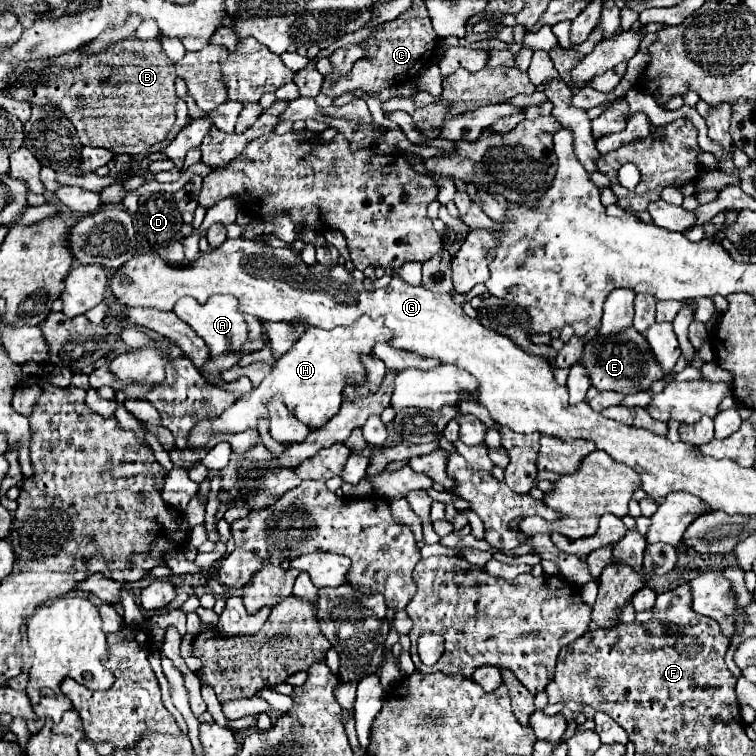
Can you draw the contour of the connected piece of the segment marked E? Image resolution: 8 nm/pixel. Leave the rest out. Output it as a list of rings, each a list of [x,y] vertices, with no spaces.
[[[627,328],[627,330],[623,330],[619,334],[611,334],[611,336],[595,336],[593,340],[585,342],[579,364],[583,364],[587,368],[591,384],[597,390],[615,390],[621,394],[649,390],[651,382],[663,376],[663,370],[655,362],[647,340],[635,328]]]

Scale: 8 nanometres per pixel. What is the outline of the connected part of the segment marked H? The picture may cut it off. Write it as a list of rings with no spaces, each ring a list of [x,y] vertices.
[[[359,318],[351,326],[337,326],[333,330],[321,328],[307,328],[299,342],[273,366],[269,376],[243,398],[239,398],[231,408],[227,408],[217,418],[203,418],[193,426],[189,434],[189,448],[205,448],[207,442],[219,434],[235,434],[245,432],[249,428],[257,428],[261,420],[269,422],[267,400],[281,396],[285,406],[307,426],[321,428],[327,424],[341,406],[341,394],[347,382],[363,384],[365,382],[365,368],[359,362],[361,354],[371,354],[375,342],[389,340],[391,332],[383,328],[381,320]]]

